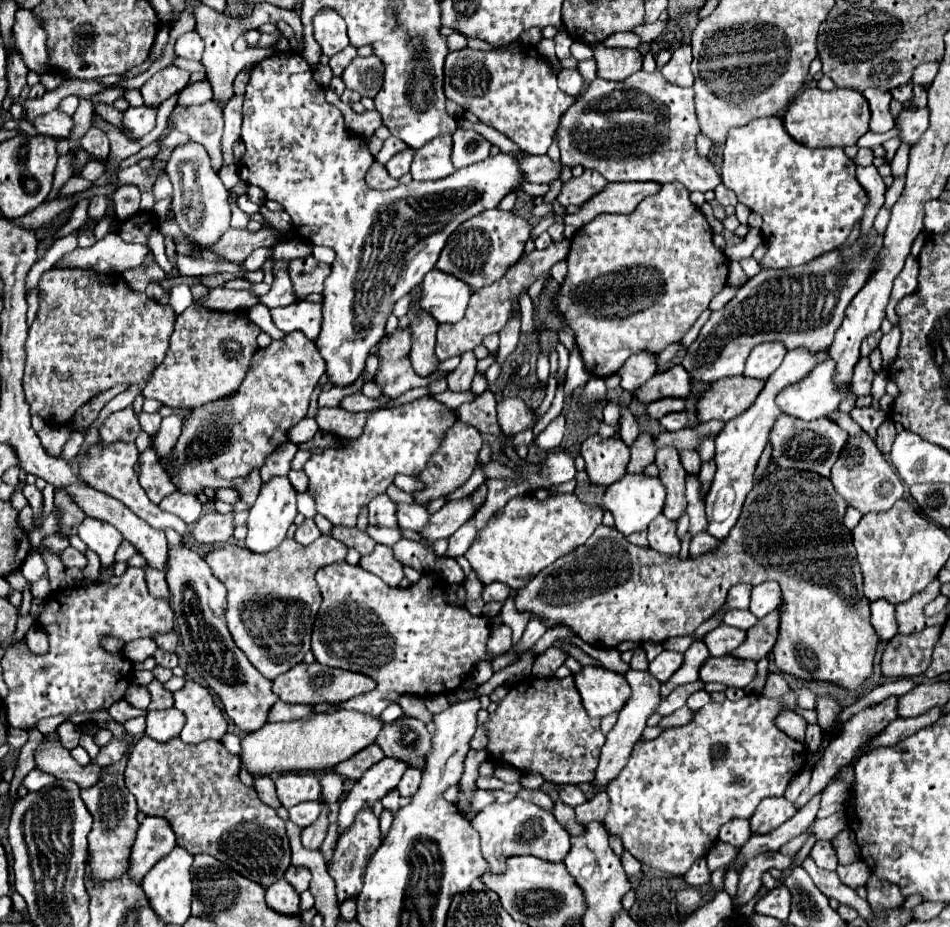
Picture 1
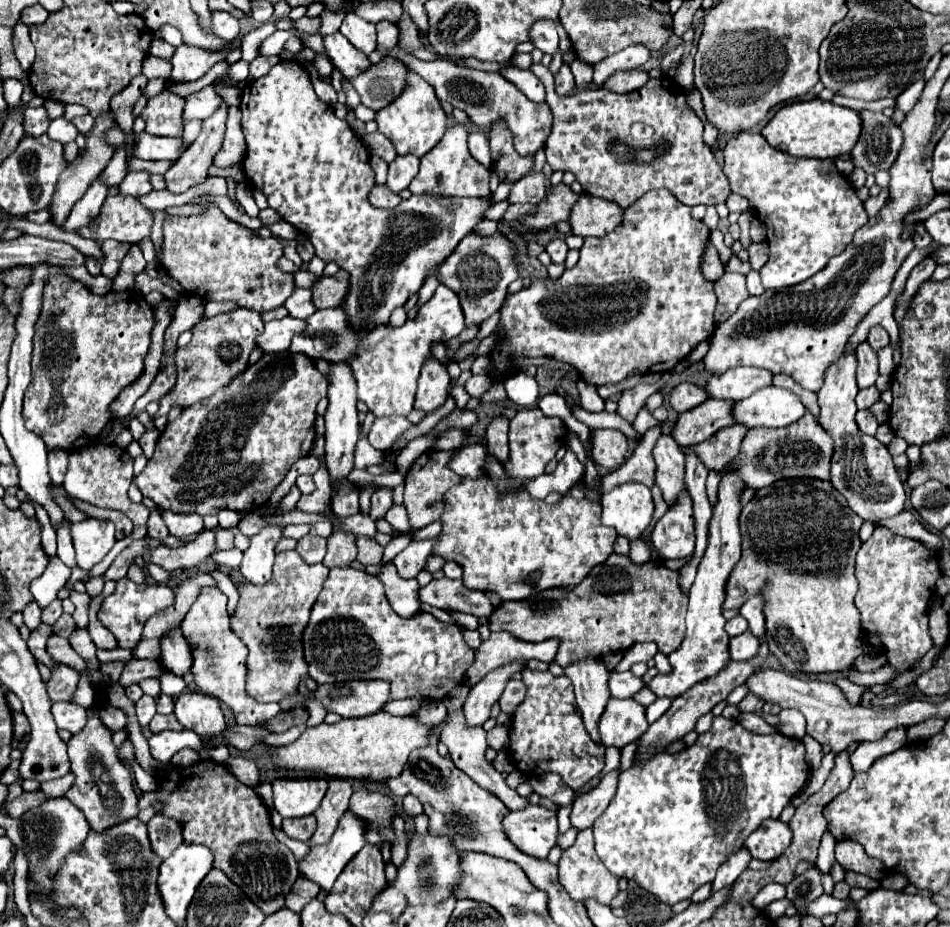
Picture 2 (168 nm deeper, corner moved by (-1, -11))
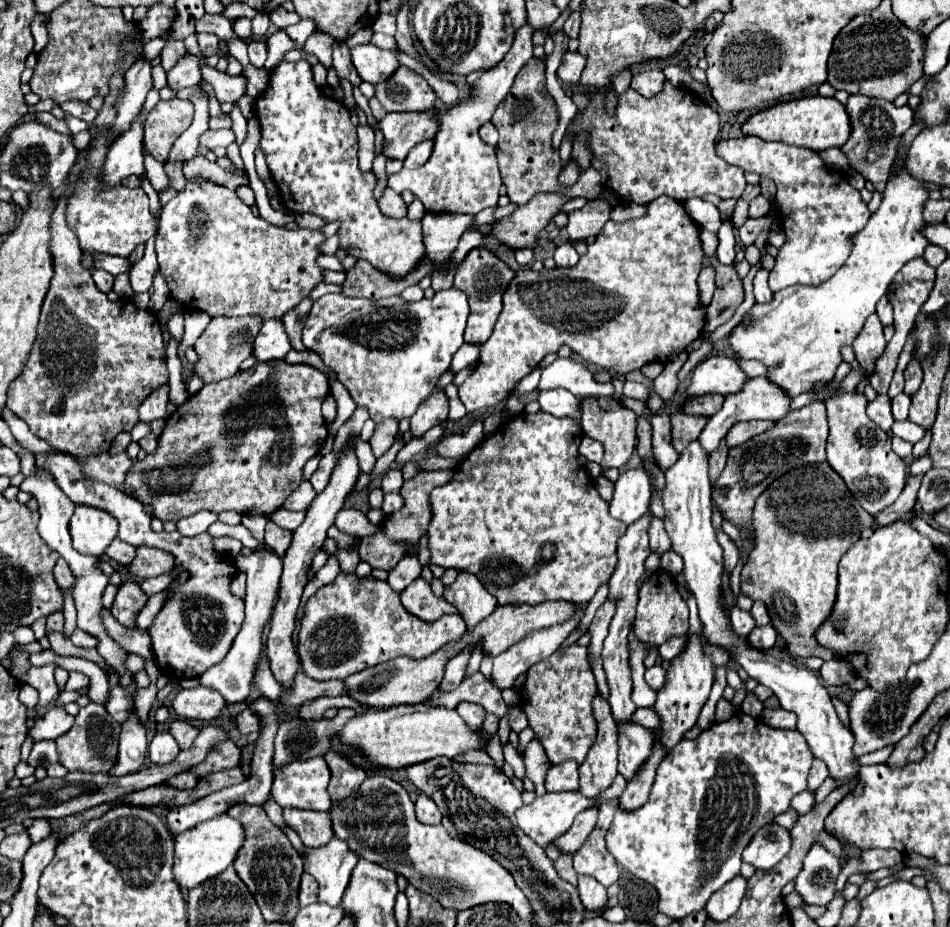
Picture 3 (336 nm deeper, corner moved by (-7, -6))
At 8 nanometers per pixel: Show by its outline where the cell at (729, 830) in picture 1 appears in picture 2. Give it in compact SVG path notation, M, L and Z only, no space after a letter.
M740 847L736 853L728 855L728 859L720 865L720 869L718 869L718 873L716 873L714 889L712 889L712 891L722 889L724 885L732 885L732 883L738 879L738 875L748 867L748 861L750 861L750 859L752 859L752 855L748 853L746 847Z

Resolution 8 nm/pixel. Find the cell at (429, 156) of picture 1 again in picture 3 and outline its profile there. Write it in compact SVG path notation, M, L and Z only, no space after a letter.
M530 24L518 28L514 44L508 50L506 58L494 68L486 70L456 106L438 114L438 132L434 138L434 150L430 160L416 170L402 168L402 172L388 176L388 186L392 190L396 190L398 194L410 190L424 204L426 212L478 214L488 206L496 206L498 190L502 186L496 150L494 146L488 146L480 140L478 128L492 118L496 106L510 92L510 86L520 68L532 58L532 34L534 28Z

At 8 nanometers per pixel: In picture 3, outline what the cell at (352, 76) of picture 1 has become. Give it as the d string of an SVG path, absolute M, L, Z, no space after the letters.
M400 66L390 80L376 86L376 98L388 112L424 112L434 108L436 102L428 82L406 66Z

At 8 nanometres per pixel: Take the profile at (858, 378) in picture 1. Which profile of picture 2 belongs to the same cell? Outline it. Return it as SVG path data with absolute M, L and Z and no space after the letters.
M864 341L856 349L856 359L858 359L858 387L870 387L878 379L878 359L876 353L872 353L870 345Z

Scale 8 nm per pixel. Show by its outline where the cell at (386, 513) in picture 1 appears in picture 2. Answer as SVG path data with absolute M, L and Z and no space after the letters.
M390 487L380 489L380 493L374 493L374 495L372 495L372 509L370 509L370 517L372 517L374 521L384 519L390 507L392 507L392 489L390 489Z

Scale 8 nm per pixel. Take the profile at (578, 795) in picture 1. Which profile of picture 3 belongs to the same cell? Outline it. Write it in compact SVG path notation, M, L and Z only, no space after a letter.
M566 760L558 766L550 766L546 772L546 792L572 792L578 790L578 764Z

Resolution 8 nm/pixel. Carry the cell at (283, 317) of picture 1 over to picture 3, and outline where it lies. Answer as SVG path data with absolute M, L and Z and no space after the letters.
M266 320L254 340L252 356L258 362L282 360L292 350L288 336L284 332L284 324L280 320Z

